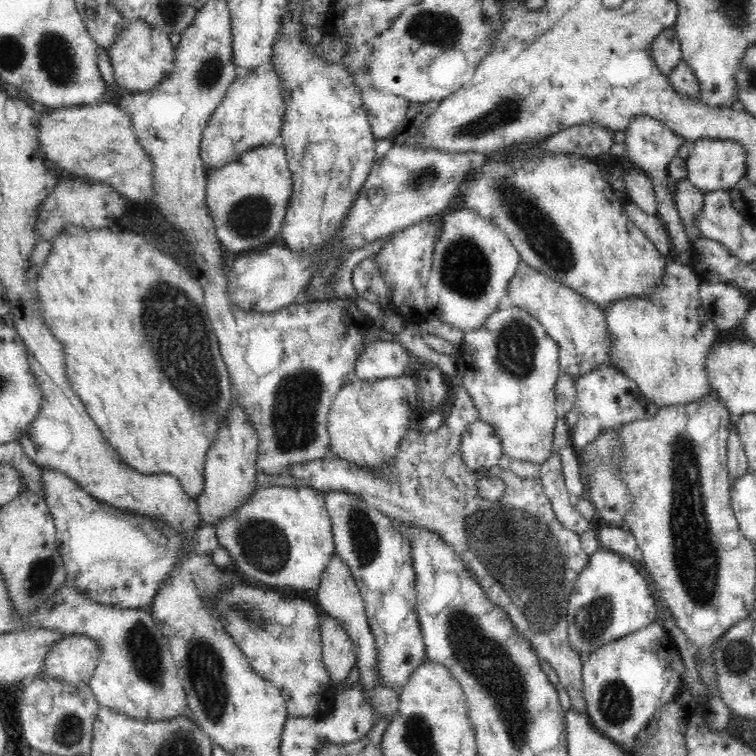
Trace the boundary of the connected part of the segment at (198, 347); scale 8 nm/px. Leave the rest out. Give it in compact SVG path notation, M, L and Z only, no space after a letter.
M66 224L64 230L56 238L52 238L52 250L44 260L40 272L36 276L34 287L38 293L37 306L41 310L46 325L53 336L64 346L66 353L66 375L72 383L72 389L78 393L82 403L86 405L86 411L96 421L96 425L103 433L106 441L117 450L120 458L134 470L142 474L169 474L175 476L192 499L202 494L205 484L204 464L206 464L206 452L218 437L220 428L226 426L226 418L230 412L230 404L235 396L232 382L230 381L228 368L224 363L214 330L207 318L205 309L205 296L203 286L194 274L186 269L171 255L160 249L147 236L119 228L82 228L73 224Z

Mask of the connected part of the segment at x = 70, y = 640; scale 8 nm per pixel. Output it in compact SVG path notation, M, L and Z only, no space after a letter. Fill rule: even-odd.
M83 634L64 636L50 647L40 675L46 678L57 678L60 682L67 682L72 686L89 686L99 656L99 646L91 638Z

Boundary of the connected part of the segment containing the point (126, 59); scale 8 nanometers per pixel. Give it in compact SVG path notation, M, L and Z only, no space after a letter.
M141 18L138 20L124 19L121 34L116 38L114 46L106 53L110 55L110 63L114 76L122 89L130 92L150 92L174 70L174 46L167 32L154 28Z

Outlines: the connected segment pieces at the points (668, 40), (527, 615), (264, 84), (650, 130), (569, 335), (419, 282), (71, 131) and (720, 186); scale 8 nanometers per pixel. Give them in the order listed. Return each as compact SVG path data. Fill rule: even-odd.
M674 27L662 29L650 46L651 55L656 66L668 77L683 60L681 44Z
M464 387L456 391L456 398L442 426L428 434L419 434L410 429L400 444L400 450L395 457L383 466L383 475L374 469L366 469L360 465L336 458L316 458L314 462L302 462L292 466L287 475L300 481L300 486L316 489L326 494L330 491L346 491L358 495L368 505L381 510L387 517L408 526L417 526L424 530L433 530L449 544L462 559L468 570L484 589L486 596L500 608L504 609L516 630L526 637L526 640L536 649L538 658L546 660L556 671L559 682L566 688L571 698L571 708L584 715L586 699L584 699L582 684L582 664L584 659L572 649L568 641L568 600L576 580L591 555L586 553L581 545L581 535L567 529L558 521L552 509L552 503L546 495L540 478L521 478L510 468L499 465L490 470L480 472L470 471L462 460L461 439L466 428L477 421L478 409ZM500 477L506 483L506 494L500 500L486 500L479 496L477 482L481 478Z
M272 60L249 73L240 73L226 93L202 132L200 157L207 168L219 169L240 158L241 153L258 146L278 143L282 132L286 102L282 79Z
M636 115L631 119L629 127L625 131L625 152L624 155L631 161L633 165L646 173L653 182L655 195L657 196L658 214L664 228L668 233L668 238L672 242L672 247L678 252L677 262L682 264L690 264L691 249L686 232L683 225L677 204L674 198L674 187L670 186L668 180L668 164L678 156L678 146L682 146L686 142L684 137L678 136L670 127L664 125L662 121L658 121L648 115Z
M524 261L508 284L507 305L522 307L536 318L558 344L561 372L572 378L582 377L598 366L613 367L611 335L603 308L569 286L556 282Z
M430 218L424 219L422 222L394 232L376 253L376 263L382 271L382 279L394 287L394 292L391 294L395 299L390 302L387 309L404 316L407 324L420 324L430 315L427 305L427 282L431 275L438 234L438 228Z
M116 104L45 107L37 114L38 157L58 169L62 178L80 177L92 183L108 183L131 202L152 199L152 172L150 155L138 143L134 125L126 111Z
M698 139L694 141L694 148L690 150L685 161L688 180L705 193L728 191L744 174L747 174L746 149L742 143L733 140Z

